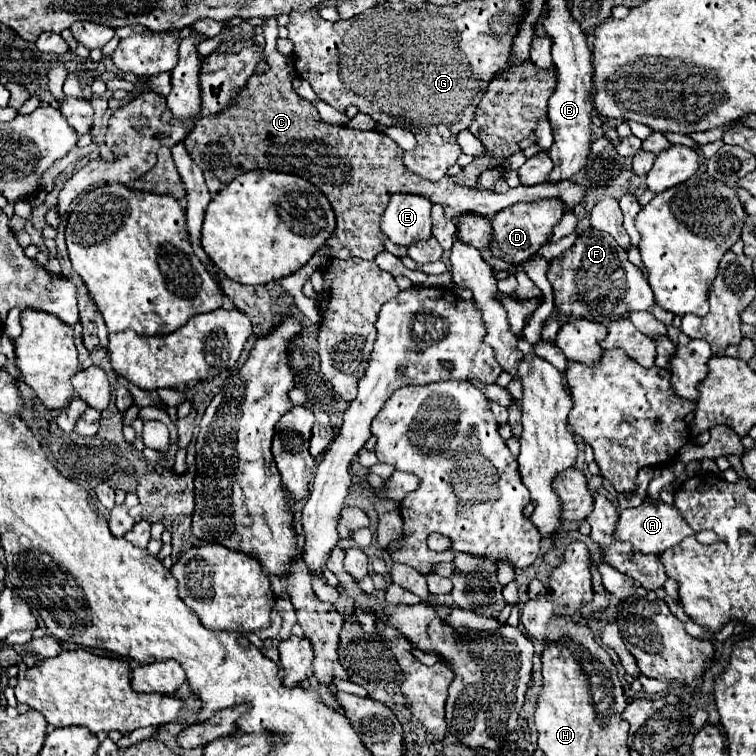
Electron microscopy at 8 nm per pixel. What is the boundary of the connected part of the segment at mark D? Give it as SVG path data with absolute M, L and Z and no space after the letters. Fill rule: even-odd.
M546 199L546 201L534 201L534 203L518 203L508 209L502 209L502 213L496 213L490 219L492 231L494 231L494 245L490 247L494 257L502 261L510 261L512 265L520 265L528 261L532 255L538 253L538 249L546 243L546 239L552 237L554 225L560 221L566 207L562 207L562 201L558 199Z

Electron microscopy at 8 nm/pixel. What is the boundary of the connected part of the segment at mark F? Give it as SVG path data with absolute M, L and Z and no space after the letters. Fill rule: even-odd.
M594 229L584 231L568 251L550 263L548 281L554 289L558 323L564 323L572 315L606 323L630 311L650 311L654 307L654 293L642 271L628 261L626 251L614 241L614 237Z

